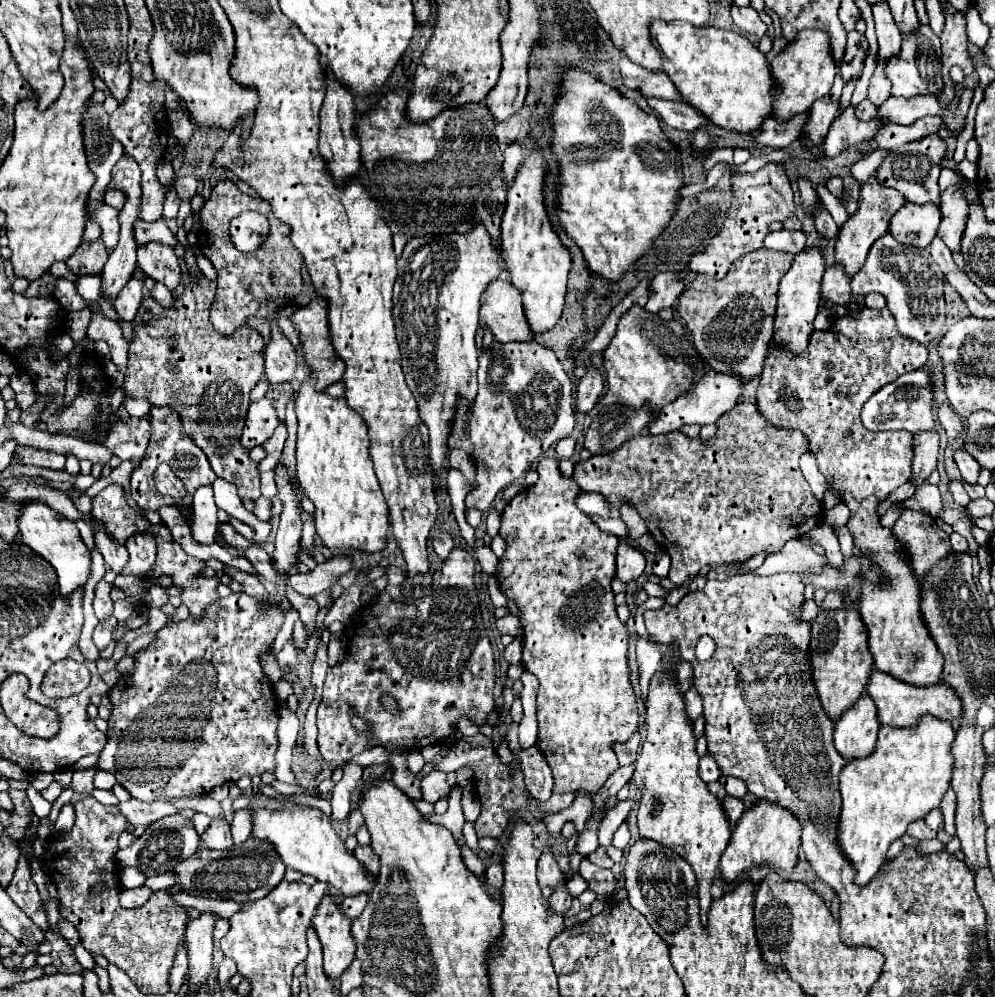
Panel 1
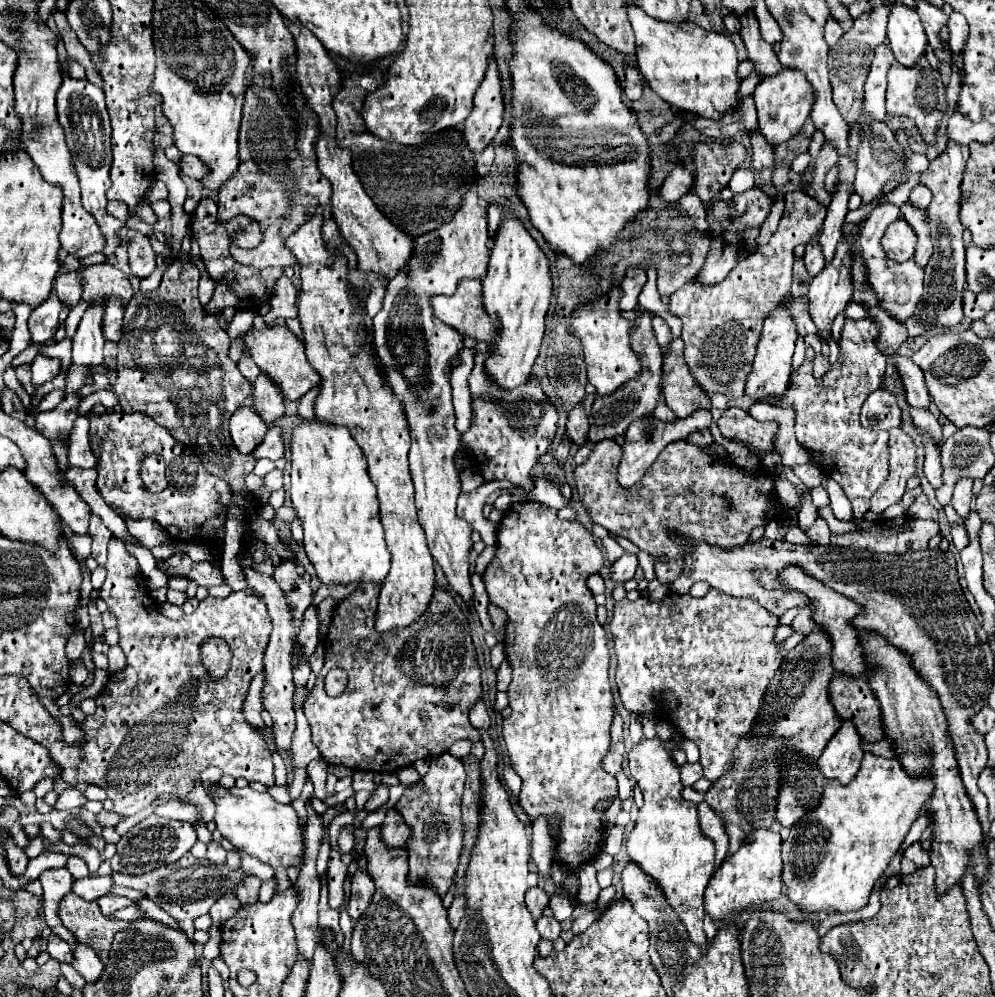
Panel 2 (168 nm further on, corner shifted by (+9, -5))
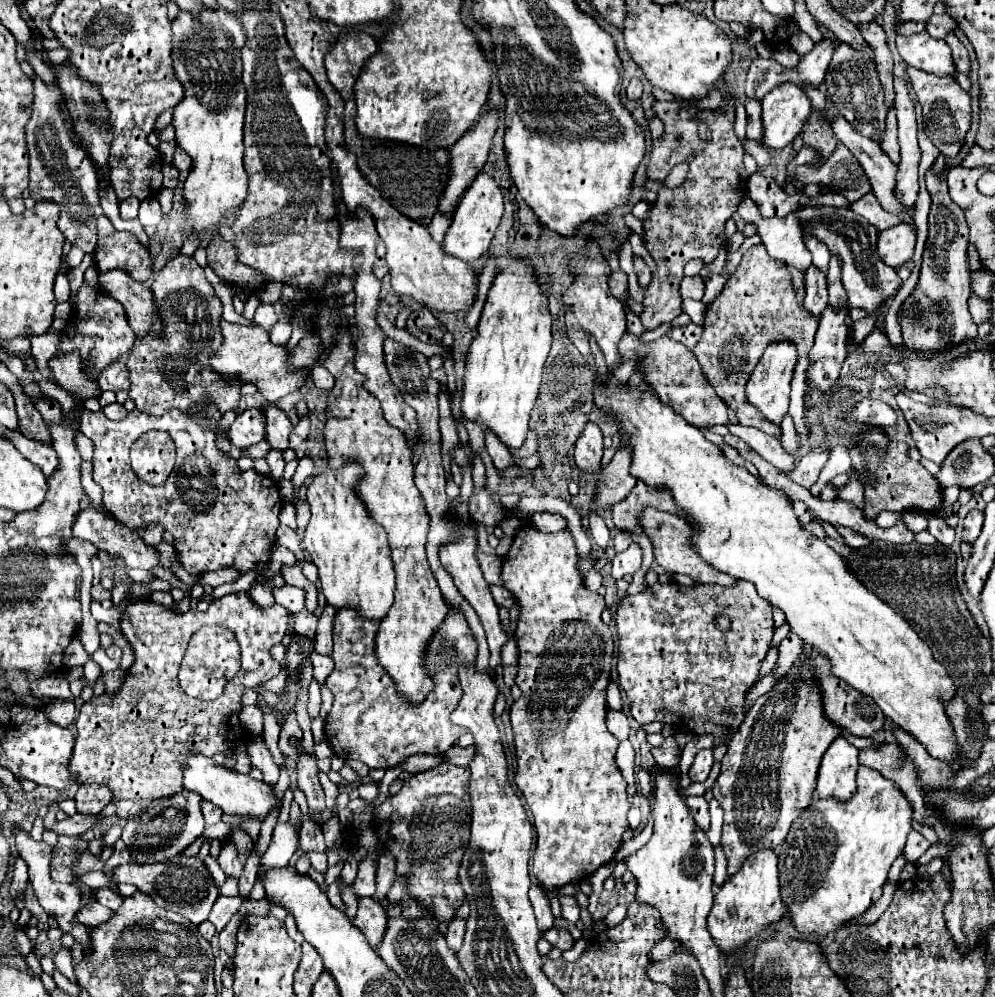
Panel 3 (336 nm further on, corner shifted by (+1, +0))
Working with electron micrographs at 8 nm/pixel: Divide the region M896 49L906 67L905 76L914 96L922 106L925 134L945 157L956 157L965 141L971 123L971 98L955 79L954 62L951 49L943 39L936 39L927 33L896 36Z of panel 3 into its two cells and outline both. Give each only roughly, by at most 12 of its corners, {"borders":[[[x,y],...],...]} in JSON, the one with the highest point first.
{"borders":[[[896,36],[907,66],[940,77],[957,69],[943,39]],[[906,67],[925,134],[956,157],[971,123],[971,98],[955,76]]]}

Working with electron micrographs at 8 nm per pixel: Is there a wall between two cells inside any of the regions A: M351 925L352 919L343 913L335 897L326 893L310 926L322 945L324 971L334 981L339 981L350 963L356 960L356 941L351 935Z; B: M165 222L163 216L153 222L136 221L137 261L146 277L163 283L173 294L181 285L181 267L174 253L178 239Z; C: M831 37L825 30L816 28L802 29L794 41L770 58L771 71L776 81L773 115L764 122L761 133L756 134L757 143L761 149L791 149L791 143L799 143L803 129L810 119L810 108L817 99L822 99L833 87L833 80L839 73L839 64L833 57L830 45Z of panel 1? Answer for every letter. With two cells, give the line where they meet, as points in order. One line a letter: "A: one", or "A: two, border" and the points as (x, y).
A: one
B: two, border (138, 246), (158, 241), (173, 249)
C: two, border (809, 110), (797, 113), (785, 120), (772, 117)

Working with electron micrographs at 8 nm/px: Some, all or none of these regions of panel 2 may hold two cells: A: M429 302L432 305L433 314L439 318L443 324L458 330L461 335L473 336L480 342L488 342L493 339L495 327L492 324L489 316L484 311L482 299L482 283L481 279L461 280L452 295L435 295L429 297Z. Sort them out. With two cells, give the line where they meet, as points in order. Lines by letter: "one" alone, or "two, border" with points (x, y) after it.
A: one

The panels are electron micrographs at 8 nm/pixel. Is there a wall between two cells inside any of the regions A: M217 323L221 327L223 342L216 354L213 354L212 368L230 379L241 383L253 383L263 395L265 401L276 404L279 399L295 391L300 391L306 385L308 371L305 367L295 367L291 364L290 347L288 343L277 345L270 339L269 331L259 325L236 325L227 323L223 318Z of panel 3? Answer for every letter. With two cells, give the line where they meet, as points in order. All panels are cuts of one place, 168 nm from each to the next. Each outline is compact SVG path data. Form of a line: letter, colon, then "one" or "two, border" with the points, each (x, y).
A: one

